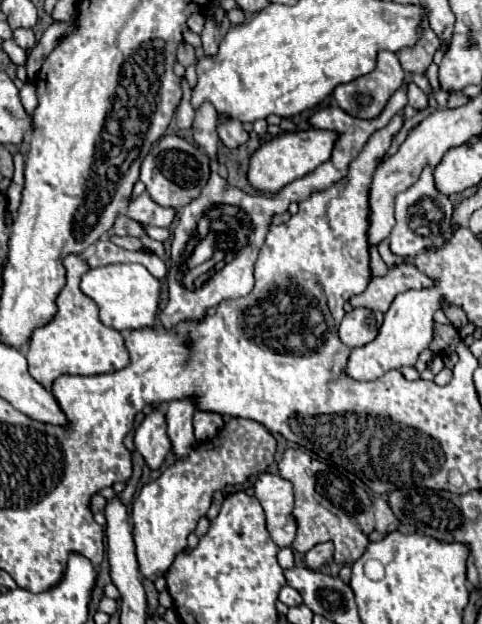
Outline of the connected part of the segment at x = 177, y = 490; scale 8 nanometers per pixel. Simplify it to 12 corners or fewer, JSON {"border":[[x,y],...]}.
{"border":[[231,419],[143,485],[139,571],[167,573],[213,493],[273,463],[273,435]]}

